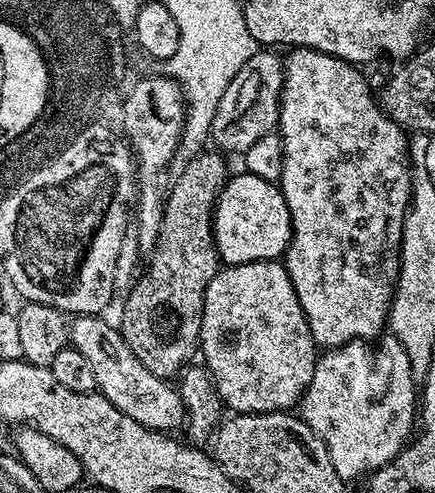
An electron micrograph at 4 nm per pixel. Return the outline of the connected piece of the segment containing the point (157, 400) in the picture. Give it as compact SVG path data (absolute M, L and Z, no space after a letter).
M81 315L69 324L69 343L87 357L91 364L91 370L95 373L97 391L115 405L131 421L139 421L139 425L150 427L152 431L162 433L172 432L172 427L182 426L185 417L185 406L181 404L181 393L176 386L168 387L170 384L157 375L153 375L131 353L121 337L120 330L93 315Z

